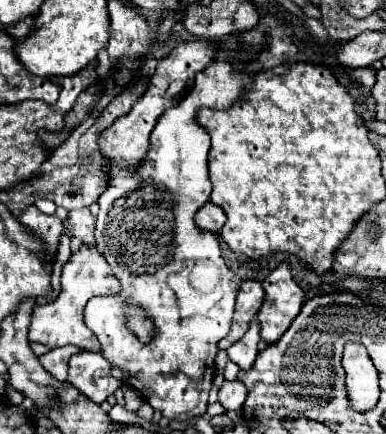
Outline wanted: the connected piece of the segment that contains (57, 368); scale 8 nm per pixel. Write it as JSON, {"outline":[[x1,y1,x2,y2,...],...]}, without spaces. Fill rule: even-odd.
{"outline":[[60,347,60,349,52,349,46,355,40,355,40,363,42,367,56,379,56,381,64,381,66,379,66,371,68,371,68,359,76,353,80,353,82,349,78,347]]}

